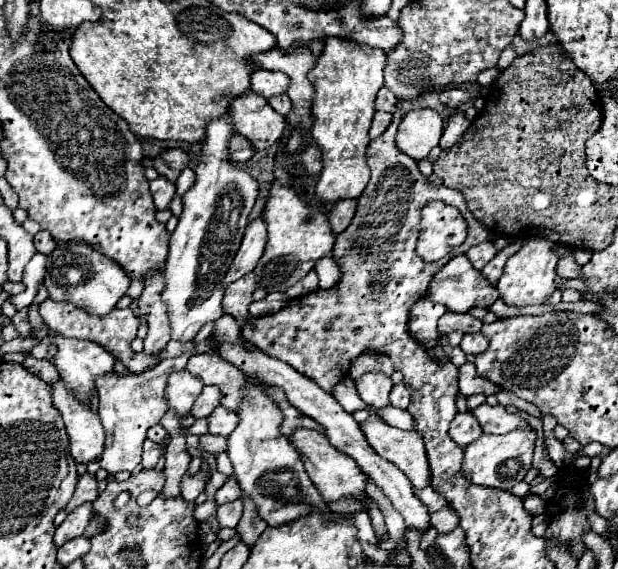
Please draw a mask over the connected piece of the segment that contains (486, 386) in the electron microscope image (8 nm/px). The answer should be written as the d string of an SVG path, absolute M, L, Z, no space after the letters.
M463 364L463 366L459 366L459 394L471 396L471 394L479 394L481 392L481 394L489 396L489 394L495 394L497 390L499 388L493 382L481 378L475 372L475 364Z

